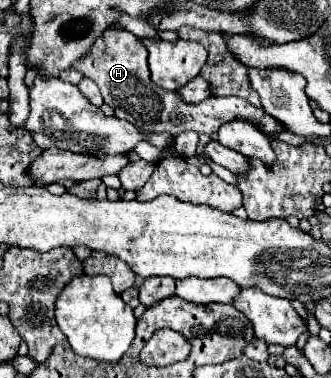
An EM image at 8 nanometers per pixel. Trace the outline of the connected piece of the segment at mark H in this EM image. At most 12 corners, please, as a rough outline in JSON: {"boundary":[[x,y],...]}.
{"boundary":[[104,31],[74,69],[98,83],[114,117],[144,131],[214,135],[234,119],[286,131],[240,97],[198,105],[148,75],[146,47]]}

